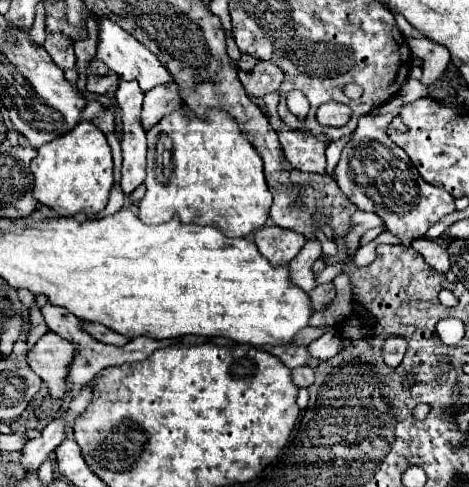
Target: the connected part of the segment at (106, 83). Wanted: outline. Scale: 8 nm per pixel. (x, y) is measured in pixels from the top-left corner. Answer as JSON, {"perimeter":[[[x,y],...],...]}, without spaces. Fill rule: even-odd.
{"perimeter":[[[112,72],[110,75],[105,77],[97,77],[90,76],[87,79],[86,89],[89,92],[97,93],[100,95],[106,94],[112,87],[117,88],[120,79],[115,72]]]}

